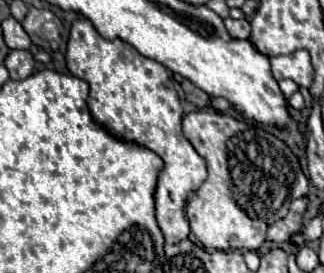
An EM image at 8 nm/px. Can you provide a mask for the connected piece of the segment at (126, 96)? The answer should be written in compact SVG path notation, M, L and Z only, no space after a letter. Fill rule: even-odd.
M89 19L73 21L65 59L69 71L89 83L87 105L93 119L107 127L113 135L149 147L165 161L155 191L157 221L165 235L165 243L179 243L187 239L189 221L185 215L185 203L205 181L207 169L203 157L181 131L183 109L167 67L143 57L123 39L103 39Z

